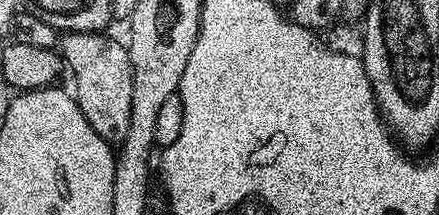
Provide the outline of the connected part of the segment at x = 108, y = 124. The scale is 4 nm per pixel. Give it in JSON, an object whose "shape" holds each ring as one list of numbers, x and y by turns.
{"shape":[[63,33,58,52,64,66,75,76,73,96,81,107,89,127,109,143,121,143,129,131,133,111,133,67,122,40,114,41,103,33]]}

